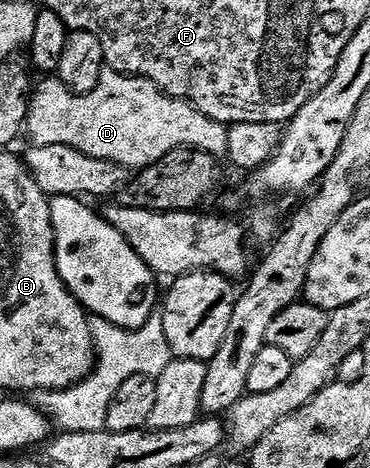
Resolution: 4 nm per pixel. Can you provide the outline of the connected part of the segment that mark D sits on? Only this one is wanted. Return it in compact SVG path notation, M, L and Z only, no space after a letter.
M103 67L100 82L91 92L75 94L57 78L42 78L30 93L25 131L31 145L72 146L80 154L116 162L127 170L155 164L177 148L204 150L216 158L226 155L227 125L208 118L185 100L175 100L150 80L126 76Z

